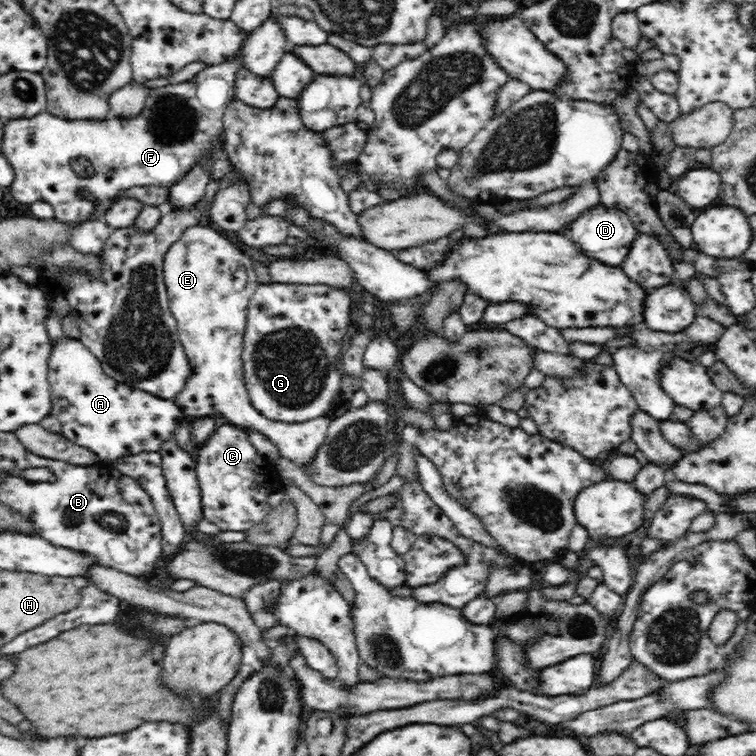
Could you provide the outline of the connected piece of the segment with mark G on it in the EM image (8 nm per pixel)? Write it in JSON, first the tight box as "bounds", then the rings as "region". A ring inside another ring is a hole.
{"bounds":[241,282,352,423],"region":[[[271,282],[256,287],[249,300],[241,357],[243,382],[259,413],[280,423],[302,423],[329,416],[336,409],[342,397],[340,358],[349,335],[352,309],[349,293],[327,284]]]}

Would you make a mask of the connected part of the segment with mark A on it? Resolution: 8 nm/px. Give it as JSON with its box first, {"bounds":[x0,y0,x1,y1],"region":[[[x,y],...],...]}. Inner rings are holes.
{"bounds":[48,335,189,462],"region":[[[63,335],[55,341],[53,349],[51,350],[50,358],[48,359],[48,368],[49,368],[49,383],[51,386],[52,393],[52,406],[50,414],[56,416],[60,423],[62,423],[62,433],[68,440],[72,443],[77,444],[79,447],[84,447],[90,449],[92,452],[95,452],[99,457],[100,462],[114,462],[122,456],[134,456],[140,454],[141,452],[159,452],[161,444],[168,440],[170,437],[174,437],[173,432],[177,429],[177,426],[181,423],[182,419],[189,419],[186,416],[182,409],[177,405],[174,400],[162,399],[162,397],[151,395],[149,392],[139,391],[126,384],[121,382],[116,382],[114,379],[110,378],[101,367],[100,361],[97,359],[97,356],[94,356],[94,353],[90,351],[85,344],[82,344],[80,339],[70,339]]]}

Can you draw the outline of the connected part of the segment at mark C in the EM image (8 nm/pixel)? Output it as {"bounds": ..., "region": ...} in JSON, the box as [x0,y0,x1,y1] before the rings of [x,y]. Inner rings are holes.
{"bounds":[196,421,281,531],"region":[[[222,421],[196,451],[203,518],[216,524],[220,531],[244,531],[263,522],[271,511],[268,496],[278,492],[281,484],[280,474],[271,468],[271,461],[252,446],[247,433]]]}

